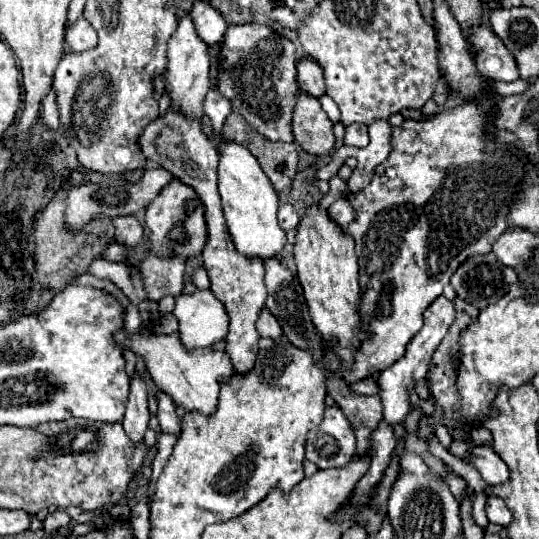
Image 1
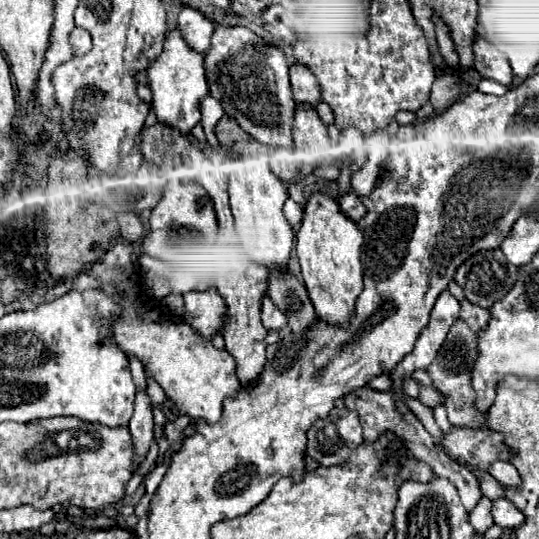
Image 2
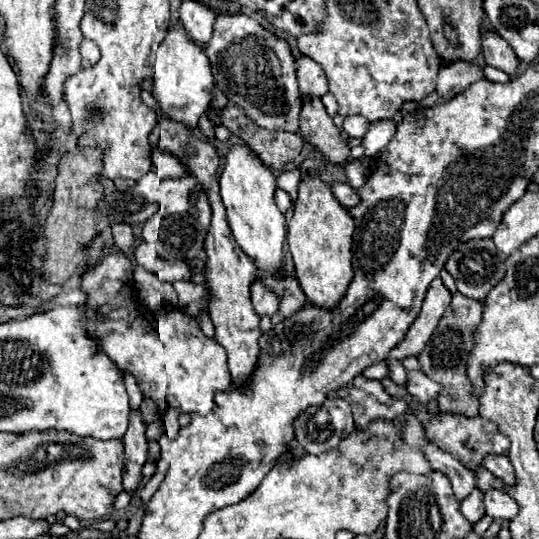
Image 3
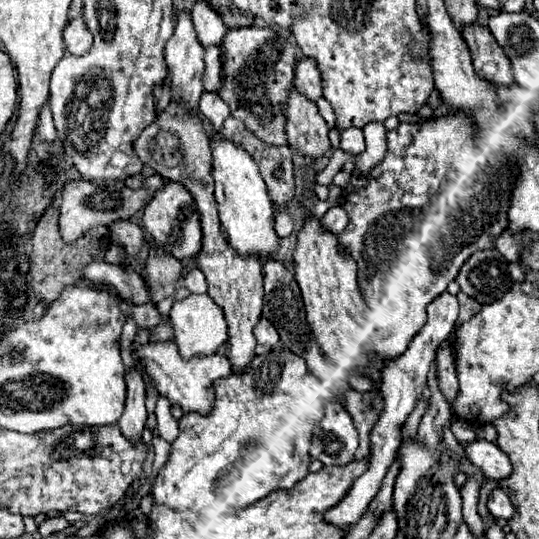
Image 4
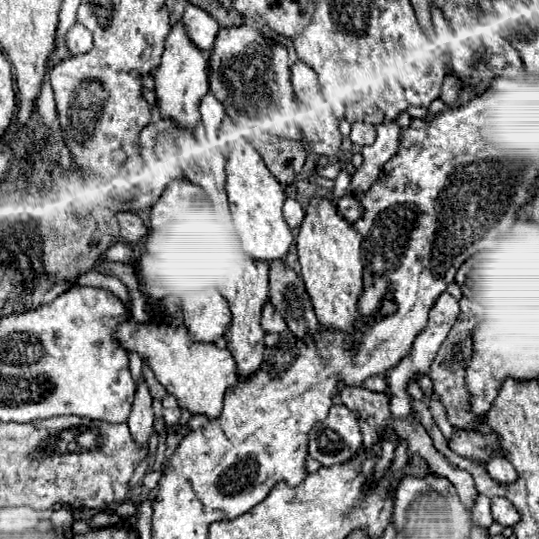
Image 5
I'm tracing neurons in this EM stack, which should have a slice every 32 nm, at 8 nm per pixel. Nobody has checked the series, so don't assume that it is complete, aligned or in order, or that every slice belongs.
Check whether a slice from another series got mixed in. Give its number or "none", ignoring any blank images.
none

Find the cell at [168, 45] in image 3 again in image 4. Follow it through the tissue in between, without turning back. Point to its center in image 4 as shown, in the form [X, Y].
[185, 57]

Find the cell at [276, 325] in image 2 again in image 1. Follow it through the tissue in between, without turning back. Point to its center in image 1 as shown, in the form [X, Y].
[267, 325]

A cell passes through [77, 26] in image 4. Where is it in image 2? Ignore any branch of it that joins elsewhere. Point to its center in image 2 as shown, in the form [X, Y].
[79, 40]

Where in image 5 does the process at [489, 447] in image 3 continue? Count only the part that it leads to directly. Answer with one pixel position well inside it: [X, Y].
[468, 444]

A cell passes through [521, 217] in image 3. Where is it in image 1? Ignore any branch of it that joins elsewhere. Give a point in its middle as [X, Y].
[515, 246]

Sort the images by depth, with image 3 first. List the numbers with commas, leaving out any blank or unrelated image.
3, 2, 5, 1, 4

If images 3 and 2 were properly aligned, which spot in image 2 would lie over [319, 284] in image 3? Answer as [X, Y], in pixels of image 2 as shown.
[327, 294]

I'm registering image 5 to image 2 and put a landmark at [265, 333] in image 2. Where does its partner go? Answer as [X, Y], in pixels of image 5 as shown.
[263, 332]

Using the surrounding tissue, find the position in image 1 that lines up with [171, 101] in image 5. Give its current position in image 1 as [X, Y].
[176, 99]

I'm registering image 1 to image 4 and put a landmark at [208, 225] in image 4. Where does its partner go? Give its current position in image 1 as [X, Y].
[211, 220]

